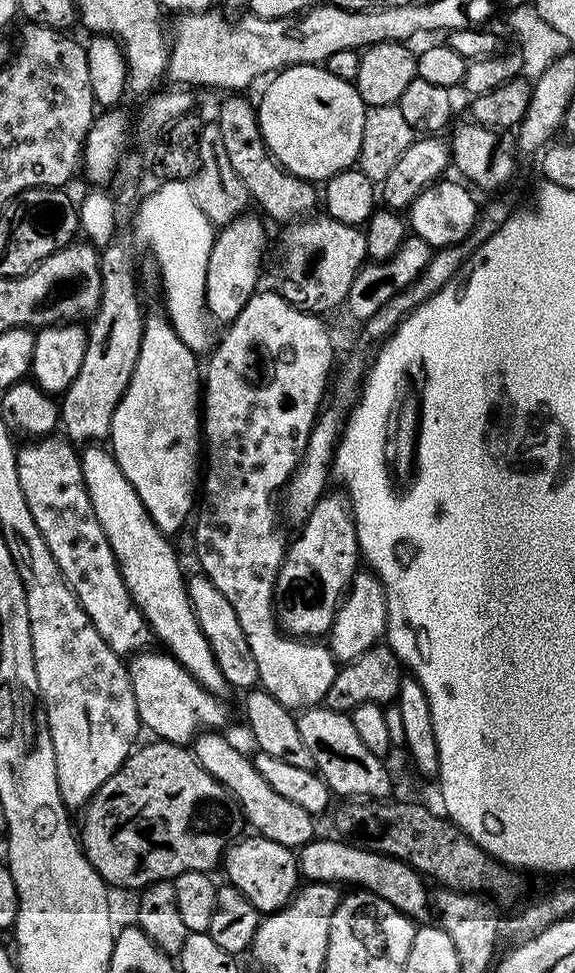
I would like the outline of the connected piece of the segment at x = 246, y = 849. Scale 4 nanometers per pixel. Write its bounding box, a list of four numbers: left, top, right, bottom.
[222,834,302,914]

